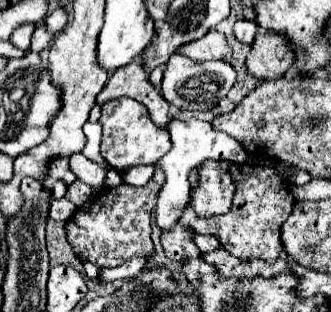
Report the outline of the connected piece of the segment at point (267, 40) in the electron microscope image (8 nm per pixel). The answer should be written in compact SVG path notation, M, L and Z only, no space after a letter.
M260 34L246 58L248 72L260 80L272 80L284 76L292 66L292 50L280 34Z

